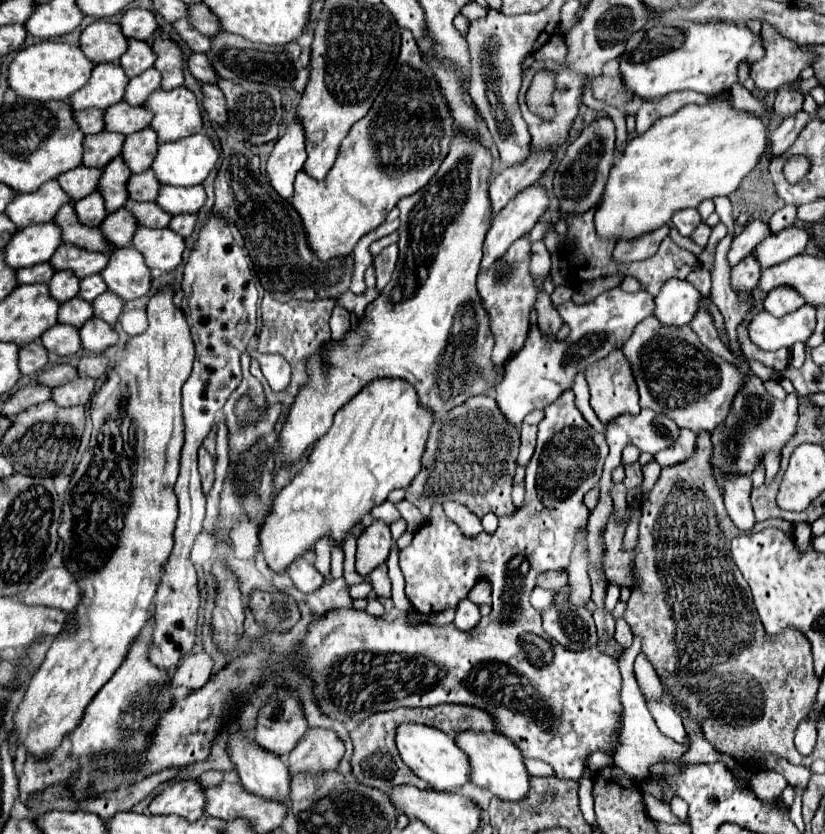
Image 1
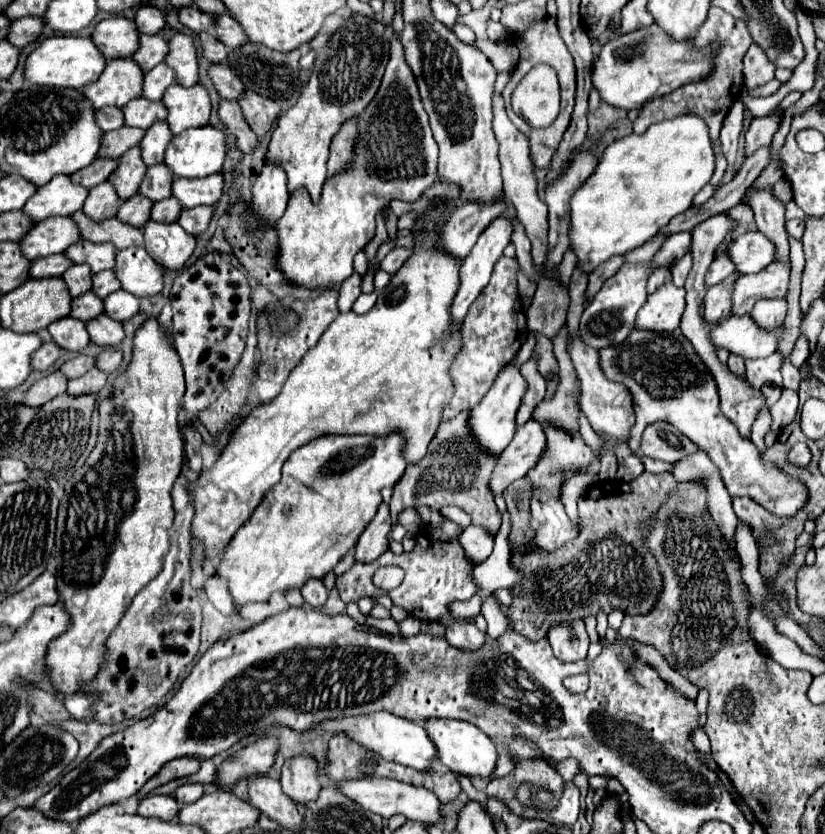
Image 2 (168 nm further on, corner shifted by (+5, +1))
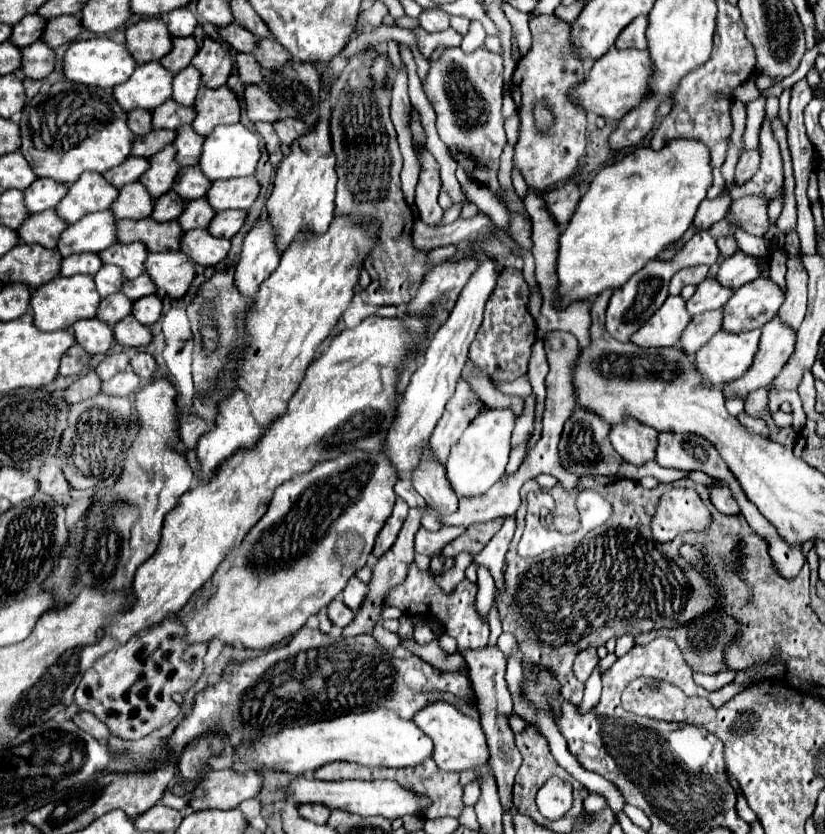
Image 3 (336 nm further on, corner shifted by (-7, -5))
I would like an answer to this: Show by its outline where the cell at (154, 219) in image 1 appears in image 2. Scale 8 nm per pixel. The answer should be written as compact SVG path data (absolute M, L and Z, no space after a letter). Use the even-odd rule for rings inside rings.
M170 197L170 199L154 203L154 207L152 207L152 219L158 221L158 223L176 223L176 219L180 217L180 211L184 211L180 207L180 201Z

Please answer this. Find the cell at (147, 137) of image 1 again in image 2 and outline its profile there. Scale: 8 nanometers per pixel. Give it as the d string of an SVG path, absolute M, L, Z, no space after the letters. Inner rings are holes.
M160 121L160 123L154 123L142 143L140 143L140 149L142 149L142 159L146 165L156 165L156 163L162 163L164 161L164 151L168 147L168 143L172 141L172 131L168 131L168 123Z

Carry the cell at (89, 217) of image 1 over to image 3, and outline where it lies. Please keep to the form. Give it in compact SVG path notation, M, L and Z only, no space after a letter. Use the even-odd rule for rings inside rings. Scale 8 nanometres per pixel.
M138 181L128 183L120 189L110 211L116 219L144 219L152 213L152 197L148 197L148 191Z

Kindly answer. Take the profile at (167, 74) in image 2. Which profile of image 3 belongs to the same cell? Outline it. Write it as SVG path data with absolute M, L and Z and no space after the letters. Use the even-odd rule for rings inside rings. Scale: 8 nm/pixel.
M188 65L178 75L174 75L172 99L180 105L192 105L198 87L200 87L200 71L196 67Z

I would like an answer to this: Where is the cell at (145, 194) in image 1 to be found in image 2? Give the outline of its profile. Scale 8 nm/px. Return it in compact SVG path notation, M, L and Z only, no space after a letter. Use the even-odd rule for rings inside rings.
M164 163L148 167L146 177L140 185L140 193L152 201L168 199L168 197L172 197L172 179L176 179L176 175L172 175L172 171L168 171L168 167L164 167Z

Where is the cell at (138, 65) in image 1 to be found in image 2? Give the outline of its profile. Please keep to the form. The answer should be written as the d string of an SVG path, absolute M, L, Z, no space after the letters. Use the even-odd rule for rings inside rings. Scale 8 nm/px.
M140 35L140 49L132 55L132 59L148 73L152 67L164 61L170 47L162 35Z

